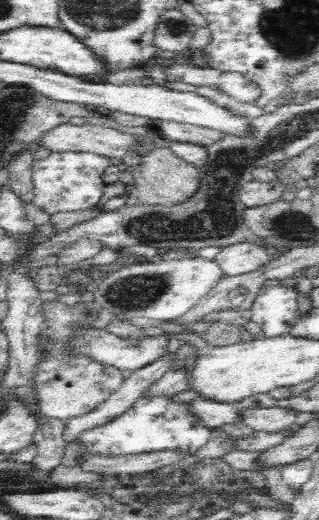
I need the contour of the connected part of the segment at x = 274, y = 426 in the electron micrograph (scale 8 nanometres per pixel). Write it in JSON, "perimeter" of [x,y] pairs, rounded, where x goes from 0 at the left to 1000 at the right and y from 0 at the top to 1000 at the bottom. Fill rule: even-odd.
{"perimeter":[[[909,781],[771,785],[752,787],[752,792],[759,792],[759,812],[803,829],[884,833],[884,829],[918,829],[934,823],[928,819],[934,792]]]}

